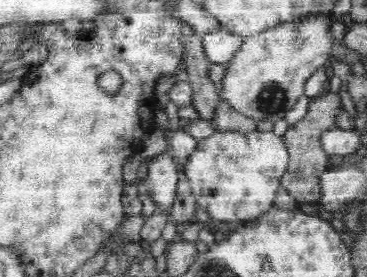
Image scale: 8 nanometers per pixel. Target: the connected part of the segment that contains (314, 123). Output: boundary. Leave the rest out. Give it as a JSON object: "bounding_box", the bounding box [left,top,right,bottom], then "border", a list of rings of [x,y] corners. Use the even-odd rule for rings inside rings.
{"bounding_box":[281,92,344,204],"border":[[[328,92],[325,95],[316,96],[309,101],[309,107],[306,115],[298,121],[295,125],[289,126],[283,135],[284,144],[289,153],[289,164],[286,167],[286,173],[282,176],[281,186],[288,190],[290,196],[297,201],[297,203],[309,203],[314,204],[320,201],[320,175],[332,167],[328,161],[330,161],[330,153],[322,148],[322,142],[320,142],[320,135],[330,129],[336,128],[336,115],[344,111],[344,105],[338,92]]]}

